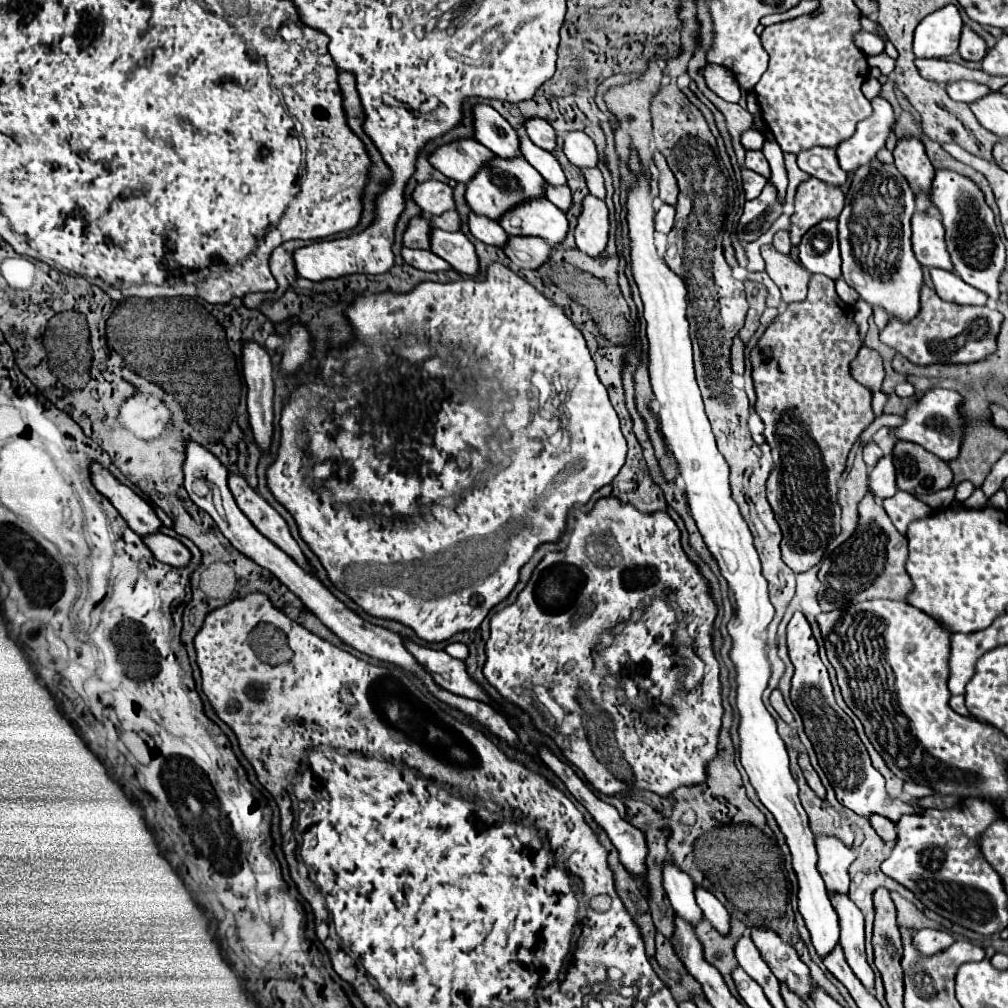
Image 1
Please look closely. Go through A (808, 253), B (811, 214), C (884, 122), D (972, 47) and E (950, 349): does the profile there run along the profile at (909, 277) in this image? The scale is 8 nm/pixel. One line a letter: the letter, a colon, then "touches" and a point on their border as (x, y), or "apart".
A: touches (839, 248)
B: touches (842, 208)
C: touches (864, 164)
D: apart
E: touches (915, 315)

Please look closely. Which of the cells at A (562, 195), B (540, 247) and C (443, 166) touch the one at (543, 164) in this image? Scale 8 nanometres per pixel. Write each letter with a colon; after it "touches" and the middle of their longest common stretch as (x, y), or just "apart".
A: touches (555, 184)
B: apart
C: apart

